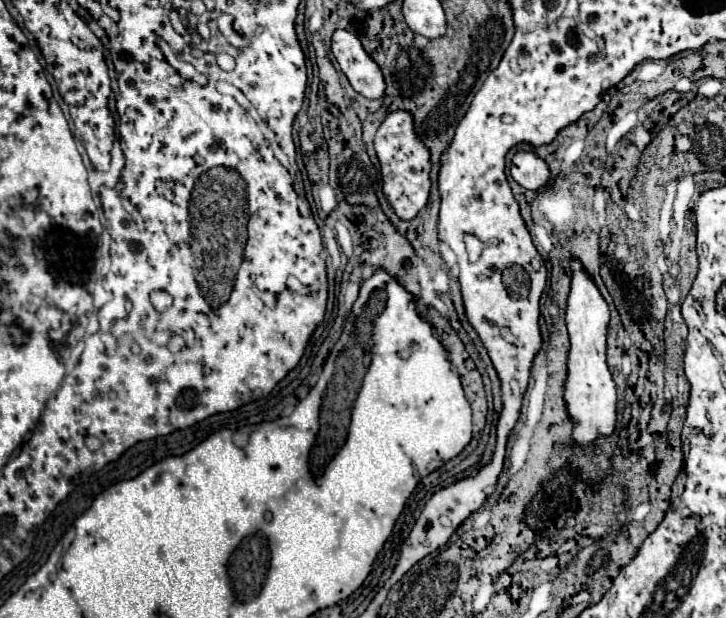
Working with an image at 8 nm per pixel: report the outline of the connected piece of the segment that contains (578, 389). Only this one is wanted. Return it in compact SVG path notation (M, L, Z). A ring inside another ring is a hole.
M570 258L572 284L566 306L566 328L570 338L568 374L564 384L566 412L572 420L572 442L576 446L592 446L598 438L610 436L616 426L616 384L606 364L606 332L610 324L610 310L600 294L596 282L584 270L578 258Z

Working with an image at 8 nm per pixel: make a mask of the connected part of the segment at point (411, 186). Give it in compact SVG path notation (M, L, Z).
M392 112L376 132L374 148L382 166L382 192L392 210L402 220L412 220L422 210L430 190L430 160L428 148L416 138L412 114Z

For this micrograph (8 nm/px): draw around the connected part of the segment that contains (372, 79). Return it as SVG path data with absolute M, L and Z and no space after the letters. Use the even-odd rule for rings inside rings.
M336 30L332 34L332 54L358 94L366 98L378 98L384 94L382 72L378 64L364 52L354 34L348 30Z

